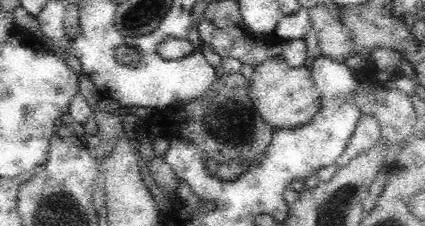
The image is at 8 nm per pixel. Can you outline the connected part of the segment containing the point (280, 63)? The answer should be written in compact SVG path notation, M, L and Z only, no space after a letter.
M282 54L273 55L255 66L249 81L249 97L256 112L273 128L304 126L320 110L322 95L313 83L311 70L305 66L289 66Z

